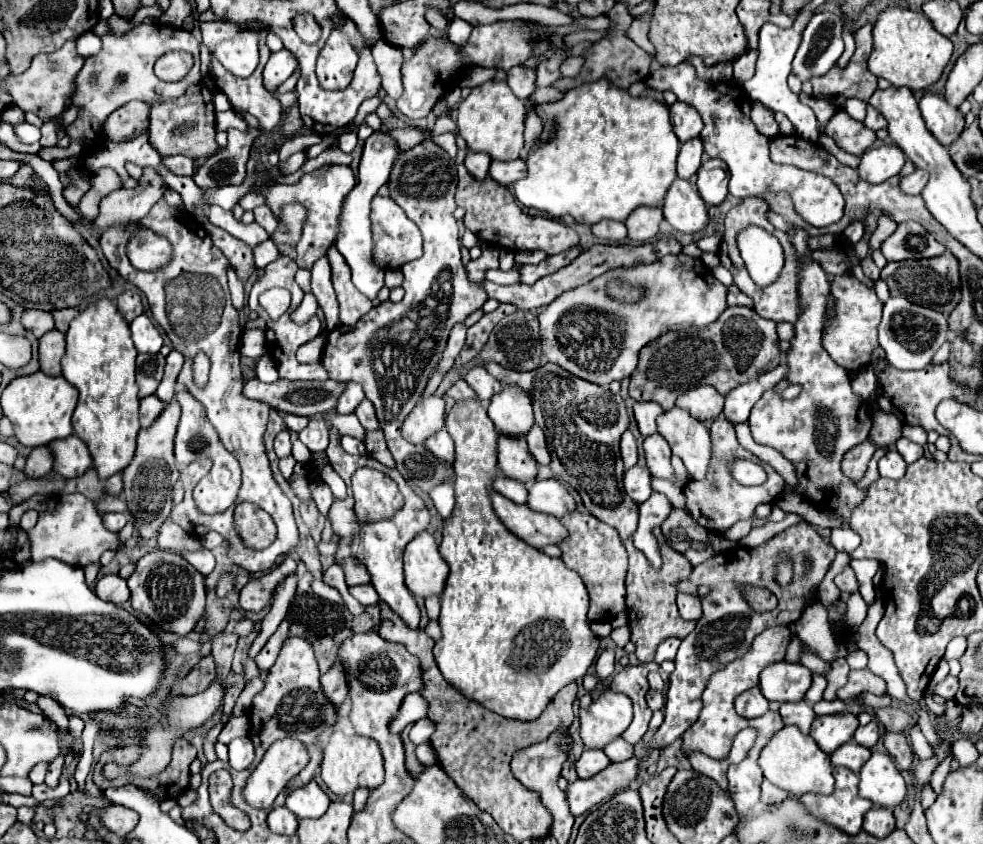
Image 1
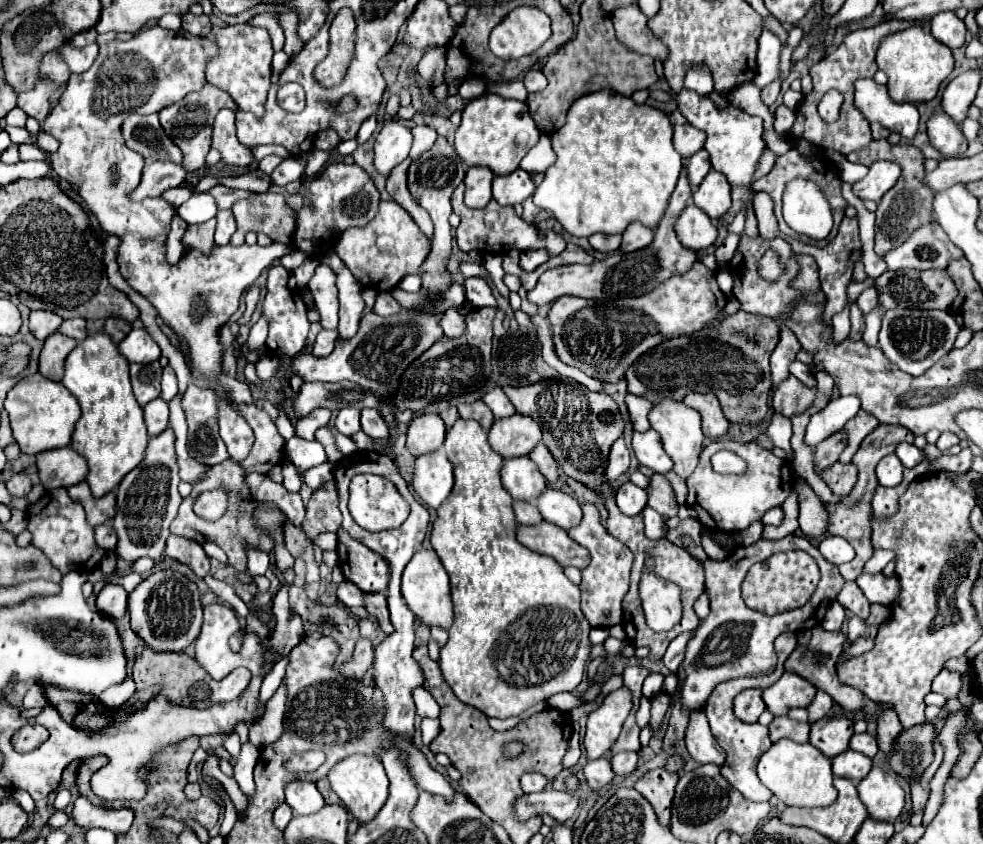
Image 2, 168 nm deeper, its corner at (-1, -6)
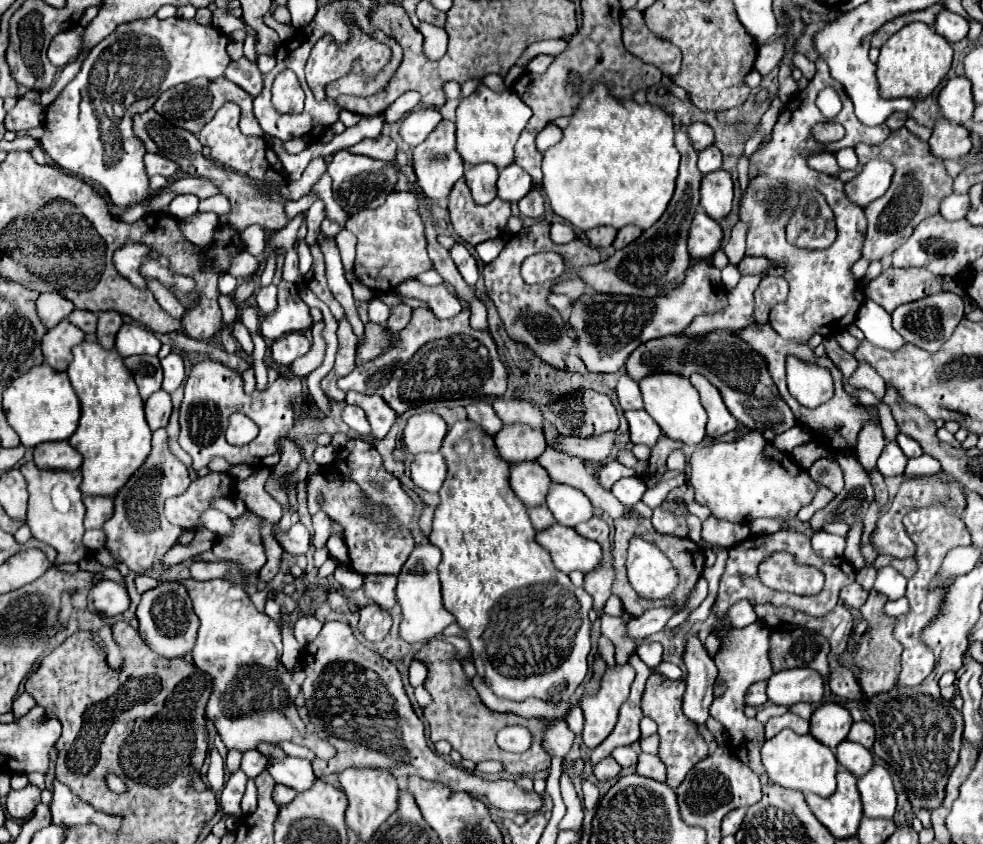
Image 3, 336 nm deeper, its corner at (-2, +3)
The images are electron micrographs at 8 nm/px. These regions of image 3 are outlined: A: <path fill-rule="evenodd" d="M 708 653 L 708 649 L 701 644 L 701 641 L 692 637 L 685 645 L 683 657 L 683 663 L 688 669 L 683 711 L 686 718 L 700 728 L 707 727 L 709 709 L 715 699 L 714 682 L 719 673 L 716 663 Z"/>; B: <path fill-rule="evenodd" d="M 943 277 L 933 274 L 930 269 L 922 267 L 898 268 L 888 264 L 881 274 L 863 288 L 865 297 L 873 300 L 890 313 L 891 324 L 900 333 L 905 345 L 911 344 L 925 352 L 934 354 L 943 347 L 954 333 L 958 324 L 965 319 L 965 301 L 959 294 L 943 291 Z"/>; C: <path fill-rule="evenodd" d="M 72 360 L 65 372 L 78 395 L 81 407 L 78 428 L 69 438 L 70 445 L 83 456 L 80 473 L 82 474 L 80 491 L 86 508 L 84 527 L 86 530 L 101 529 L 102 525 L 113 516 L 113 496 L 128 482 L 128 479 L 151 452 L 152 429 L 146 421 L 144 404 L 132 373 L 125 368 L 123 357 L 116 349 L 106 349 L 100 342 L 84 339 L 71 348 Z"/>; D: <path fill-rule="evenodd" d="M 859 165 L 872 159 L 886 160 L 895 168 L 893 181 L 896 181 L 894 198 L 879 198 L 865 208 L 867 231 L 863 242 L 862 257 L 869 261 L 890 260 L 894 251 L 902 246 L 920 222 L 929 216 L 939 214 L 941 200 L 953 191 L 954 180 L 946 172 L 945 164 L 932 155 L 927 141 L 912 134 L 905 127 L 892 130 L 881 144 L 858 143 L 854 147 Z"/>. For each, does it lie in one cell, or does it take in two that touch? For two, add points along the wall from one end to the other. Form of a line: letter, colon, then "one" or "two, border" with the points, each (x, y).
A: one
B: two, border (942, 291), (940, 290), (914, 301), (900, 304), (891, 313)
C: two, border (83, 495), (110, 495), (112, 497)
D: one

